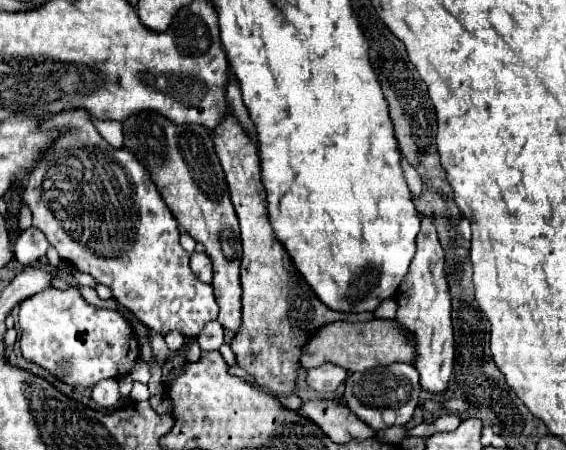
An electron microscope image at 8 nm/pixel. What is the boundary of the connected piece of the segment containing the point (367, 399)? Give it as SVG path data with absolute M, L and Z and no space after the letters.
M392 363L388 367L374 367L362 373L352 373L346 379L346 389L344 389L348 409L364 423L368 423L374 431L388 427L382 417L386 409L394 411L396 415L394 425L406 425L414 415L414 409L418 405L418 395L420 395L420 375L416 367L408 363Z

